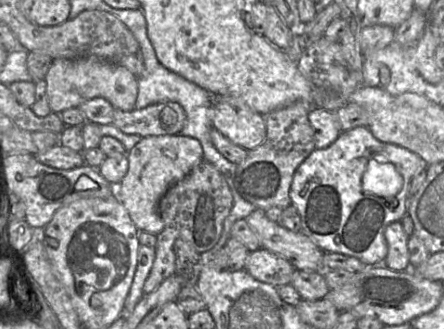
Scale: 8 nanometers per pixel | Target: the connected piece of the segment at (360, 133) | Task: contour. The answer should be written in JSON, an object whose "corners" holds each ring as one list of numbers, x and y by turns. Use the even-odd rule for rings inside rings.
{"corners":[[366,126,342,131,328,147,313,150,299,165,293,176,290,198,301,218,301,232,310,237,325,253,352,256,368,266,383,265,388,253,385,230,389,224,400,222,406,216,403,213,405,204,407,207,410,182,421,160,419,155,404,147,376,139],[373,159,391,162,402,175,403,185,395,196,384,199,364,191,362,178,369,162]]}

